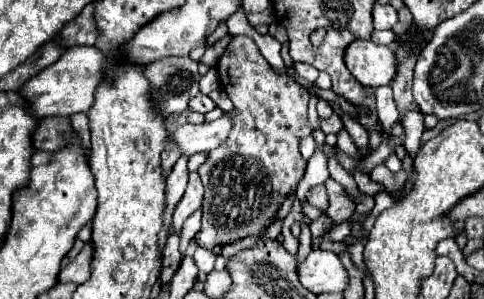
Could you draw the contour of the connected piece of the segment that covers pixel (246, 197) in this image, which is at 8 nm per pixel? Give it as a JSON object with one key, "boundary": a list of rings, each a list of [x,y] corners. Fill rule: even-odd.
{"boundary":[[[232,36],[218,60],[218,76],[228,98],[234,102],[234,110],[226,112],[232,122],[230,136],[198,168],[206,194],[202,200],[202,228],[196,234],[196,242],[210,250],[218,244],[262,234],[270,226],[288,192],[304,176],[306,160],[300,154],[300,140],[312,134],[306,118],[306,90],[290,82],[288,74],[276,74],[250,38]]]}

